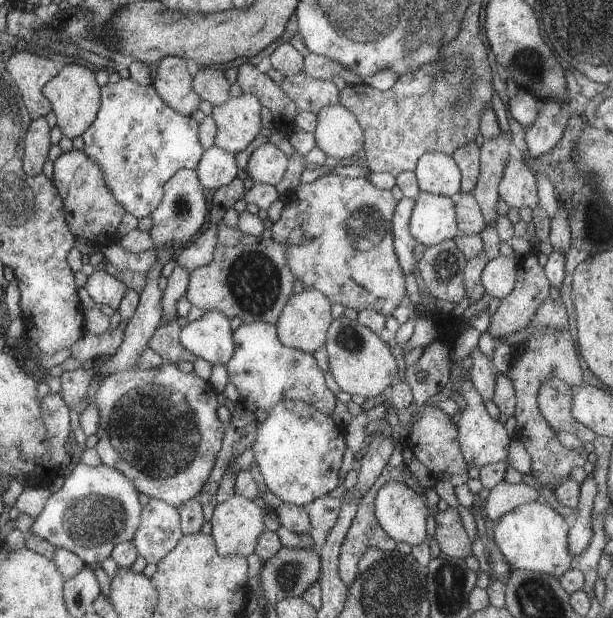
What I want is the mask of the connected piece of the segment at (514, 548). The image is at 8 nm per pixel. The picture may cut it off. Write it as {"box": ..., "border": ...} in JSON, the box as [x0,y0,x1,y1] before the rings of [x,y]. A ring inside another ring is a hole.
{"box":[494,498,576,579],"border":[[[539,498],[519,505],[494,522],[495,544],[512,569],[546,574],[560,579],[576,561],[567,542],[569,522],[568,518],[561,516],[549,503]]]}

